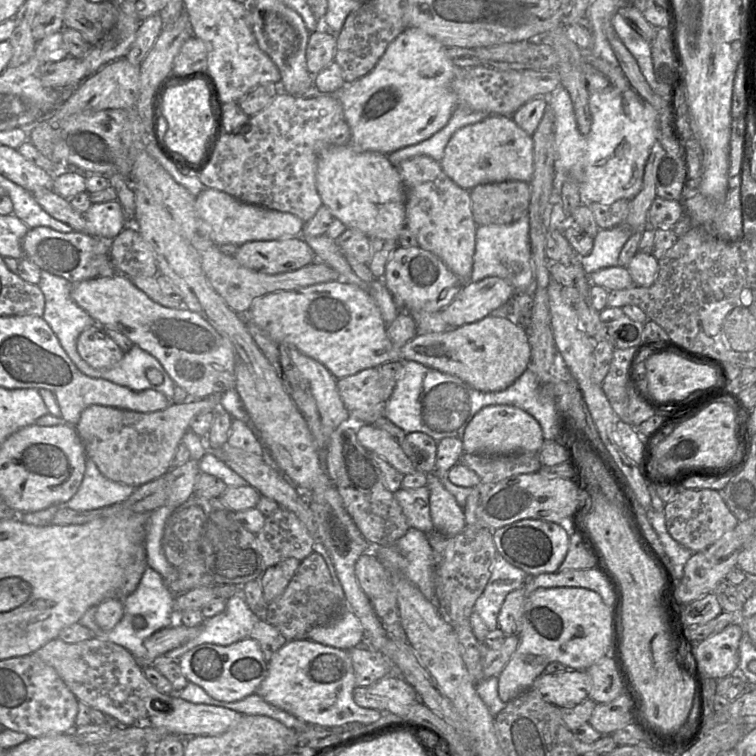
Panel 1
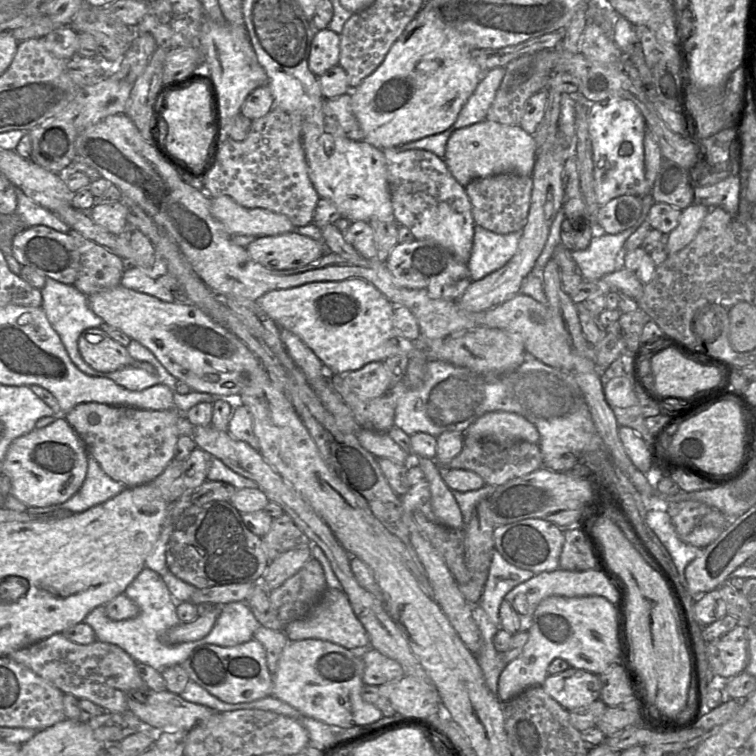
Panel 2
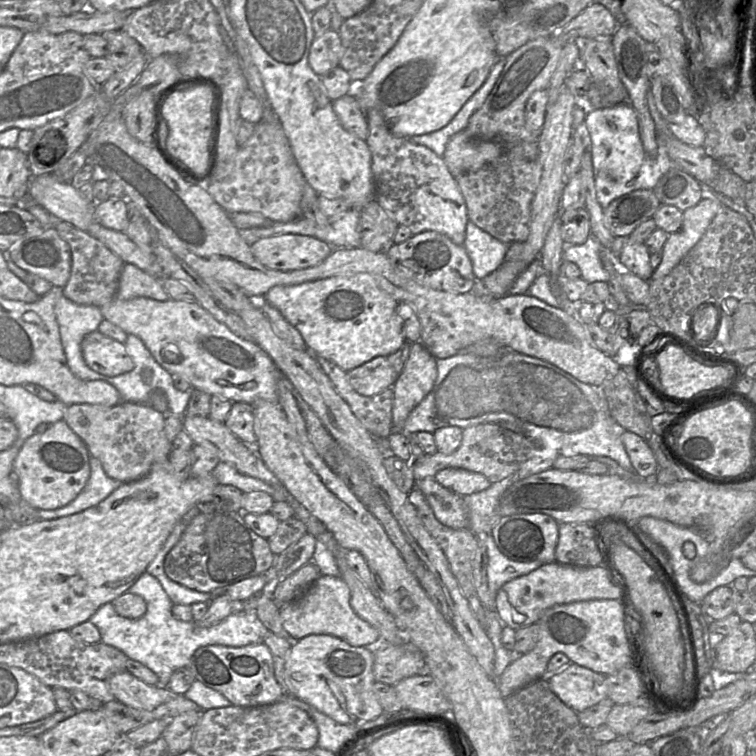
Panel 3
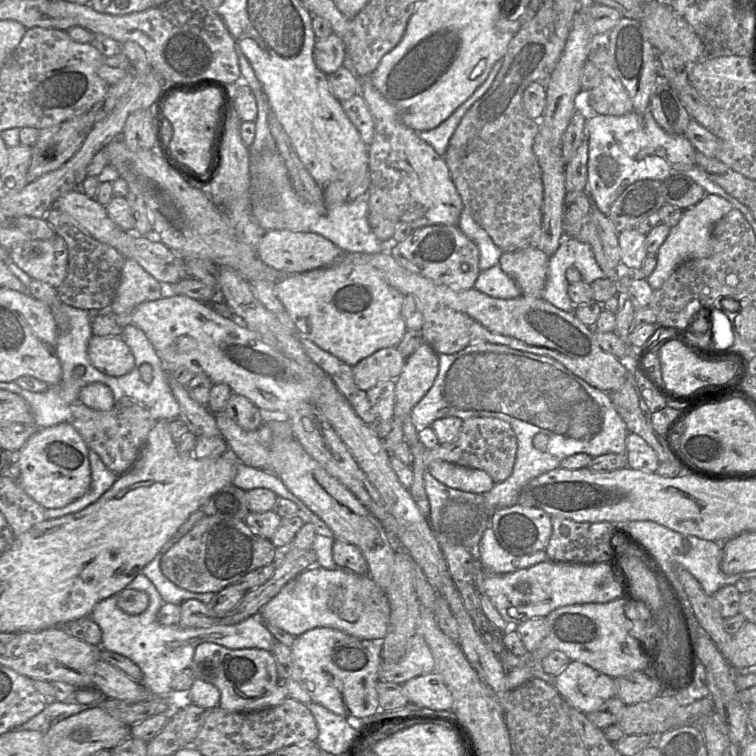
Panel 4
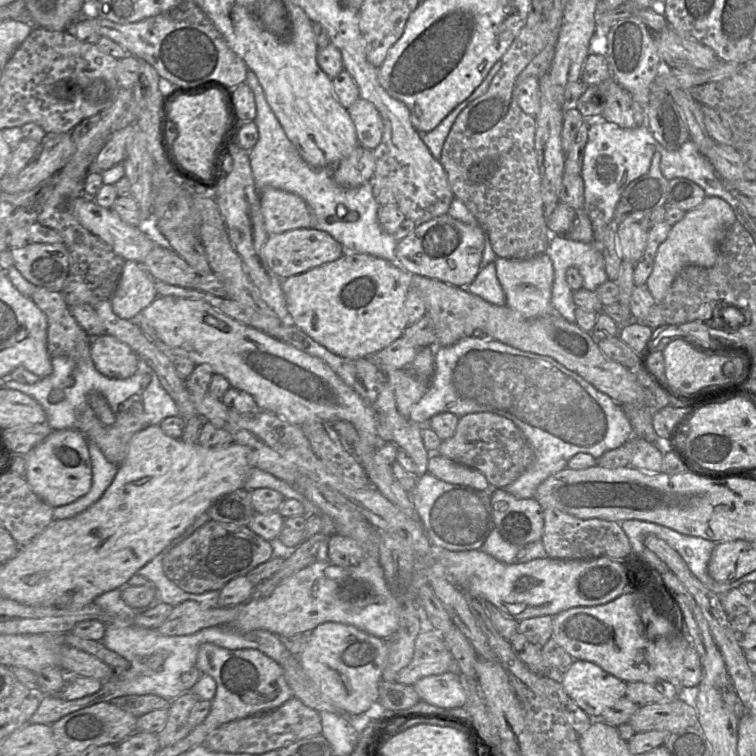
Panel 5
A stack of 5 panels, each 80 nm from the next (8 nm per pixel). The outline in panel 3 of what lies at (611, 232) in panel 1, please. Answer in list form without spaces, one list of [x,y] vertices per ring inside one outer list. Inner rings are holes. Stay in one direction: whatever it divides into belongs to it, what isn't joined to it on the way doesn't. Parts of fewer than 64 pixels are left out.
[[[590,235],[583,244],[567,245],[563,251],[562,260],[575,263],[581,271],[582,279],[587,283],[597,281],[608,283],[610,276],[600,258],[602,248],[600,241]]]

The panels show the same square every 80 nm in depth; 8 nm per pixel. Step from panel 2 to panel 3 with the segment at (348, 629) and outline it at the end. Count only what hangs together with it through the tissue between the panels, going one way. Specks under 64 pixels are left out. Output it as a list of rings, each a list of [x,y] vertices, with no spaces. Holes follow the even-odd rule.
[[[320,575],[298,599],[281,606],[279,614],[283,628],[292,640],[312,634],[326,634],[356,647],[374,647],[381,642],[379,632],[352,609],[350,590],[341,576]]]

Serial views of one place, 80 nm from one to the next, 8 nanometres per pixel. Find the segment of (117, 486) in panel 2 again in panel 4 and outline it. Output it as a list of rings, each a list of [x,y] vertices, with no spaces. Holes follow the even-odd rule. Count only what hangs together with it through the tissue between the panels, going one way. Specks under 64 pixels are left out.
[[[89,449],[88,455],[91,471],[91,483],[88,490],[83,496],[64,507],[45,509],[46,519],[56,519],[83,510],[96,502],[117,480],[118,476],[104,465],[97,453]]]

